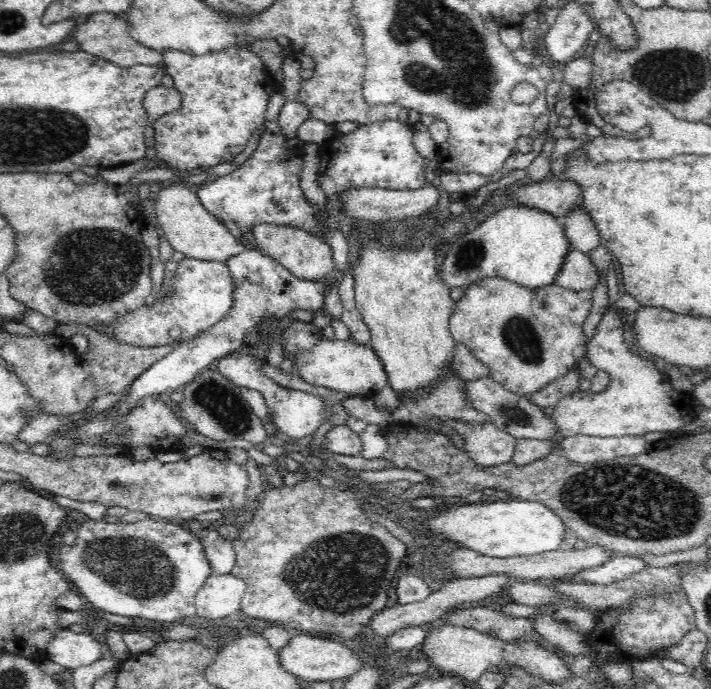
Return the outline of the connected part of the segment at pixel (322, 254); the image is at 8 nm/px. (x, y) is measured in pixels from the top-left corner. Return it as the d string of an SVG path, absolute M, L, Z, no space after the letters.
M259 223L253 227L251 245L302 280L324 278L335 268L333 250L323 236L285 225Z

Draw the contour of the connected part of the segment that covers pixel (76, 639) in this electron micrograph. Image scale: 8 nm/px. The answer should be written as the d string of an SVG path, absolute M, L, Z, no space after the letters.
M60 628L46 648L46 658L71 672L80 666L89 666L105 655L103 642L90 633L74 633Z

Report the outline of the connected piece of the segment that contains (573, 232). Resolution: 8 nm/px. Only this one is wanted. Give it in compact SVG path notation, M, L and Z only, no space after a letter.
M572 210L565 220L566 237L579 252L590 255L604 241L586 210Z

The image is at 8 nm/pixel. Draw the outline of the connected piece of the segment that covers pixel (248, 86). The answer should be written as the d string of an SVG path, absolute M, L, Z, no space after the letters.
M252 42L244 46L230 46L226 50L196 56L181 50L163 52L162 67L165 74L173 78L173 87L182 95L181 106L170 114L160 116L152 125L156 150L156 164L178 168L178 170L205 169L225 162L233 162L234 156L242 152L254 134L254 130L265 122L265 112L276 86L268 80L268 72L262 59L249 49Z

